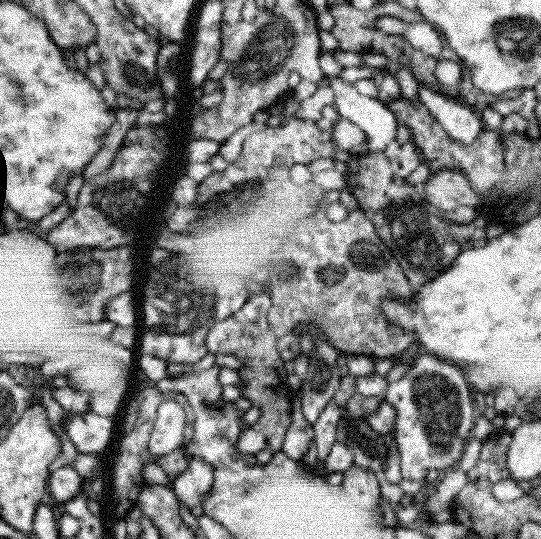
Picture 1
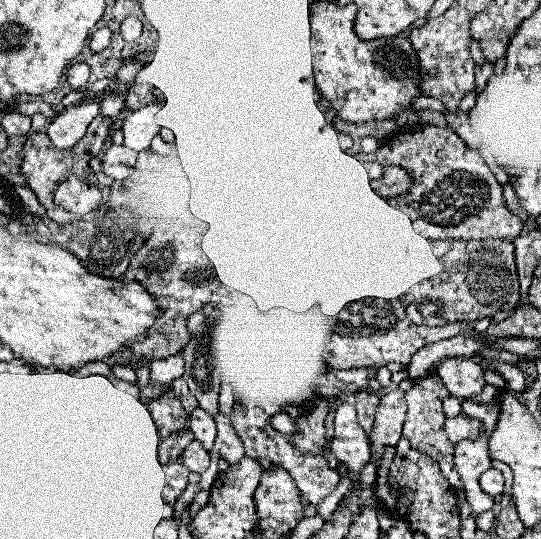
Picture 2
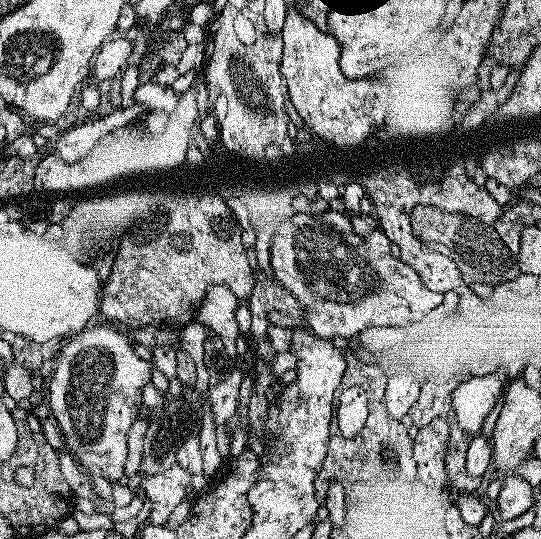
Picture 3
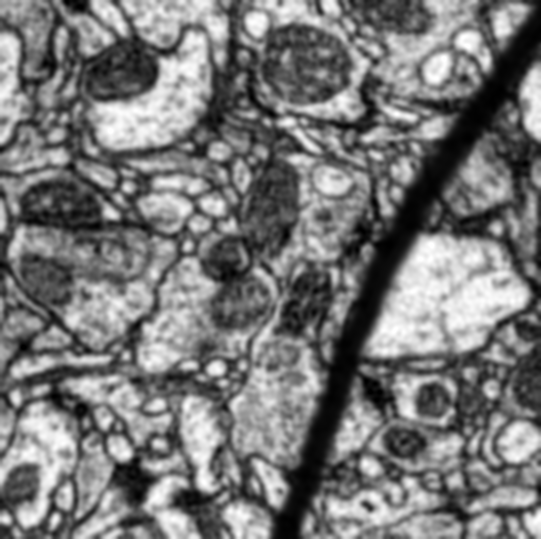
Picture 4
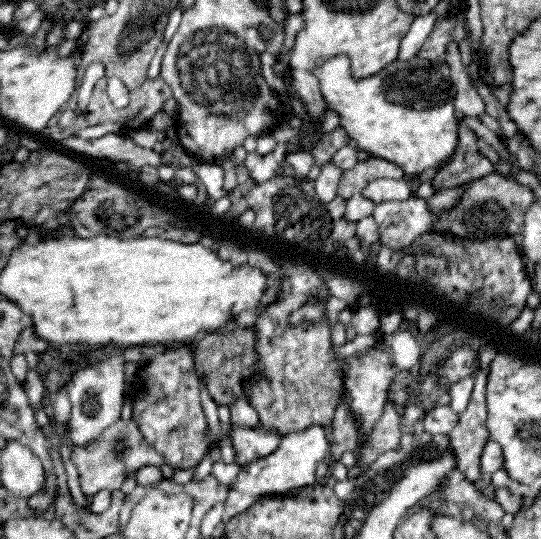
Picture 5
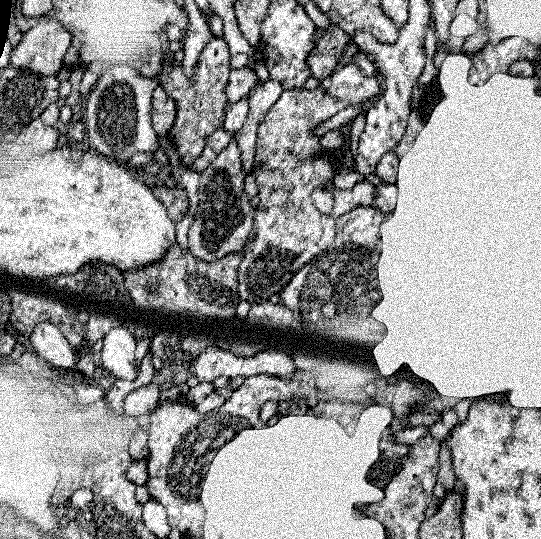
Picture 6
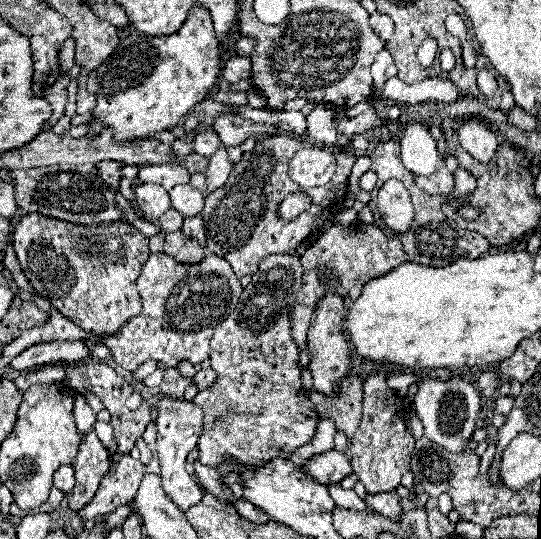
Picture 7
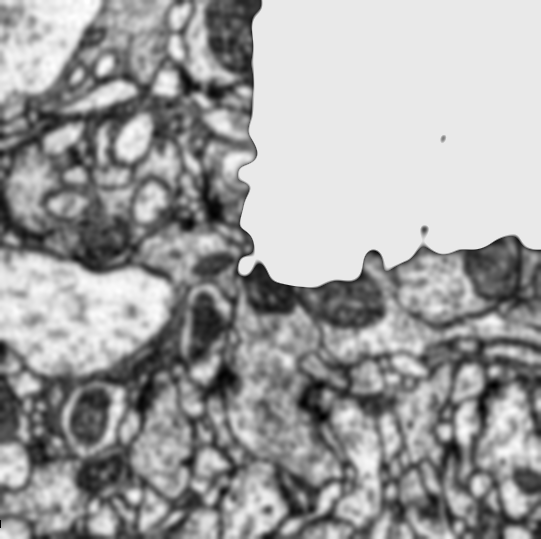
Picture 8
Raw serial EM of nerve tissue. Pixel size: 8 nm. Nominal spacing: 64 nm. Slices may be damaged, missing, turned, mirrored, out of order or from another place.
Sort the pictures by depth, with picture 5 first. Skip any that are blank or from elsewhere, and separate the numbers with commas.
5, 4, 7, 8, 6, 2, 1, 3

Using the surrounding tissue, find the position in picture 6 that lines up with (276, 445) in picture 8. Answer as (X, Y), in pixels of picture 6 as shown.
(306, 107)

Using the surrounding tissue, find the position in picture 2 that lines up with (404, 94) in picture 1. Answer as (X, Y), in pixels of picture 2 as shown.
(118, 97)

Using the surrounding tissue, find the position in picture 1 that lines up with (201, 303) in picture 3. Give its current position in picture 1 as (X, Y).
(326, 337)

